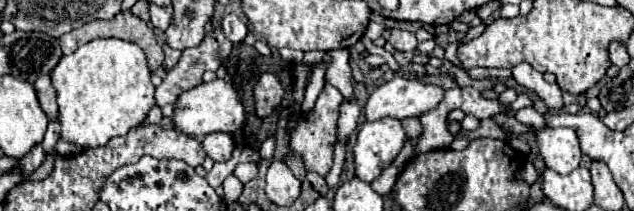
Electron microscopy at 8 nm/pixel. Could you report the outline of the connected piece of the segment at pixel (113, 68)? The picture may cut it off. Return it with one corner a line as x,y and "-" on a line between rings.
97,38
77,48
73,54
63,56
51,72
51,82
59,102
61,140
69,144
79,144
81,148
105,146
105,142
109,142
111,138
127,134
131,128
141,124
147,112
153,108
155,88
151,84
151,72
145,54
137,44
119,38

